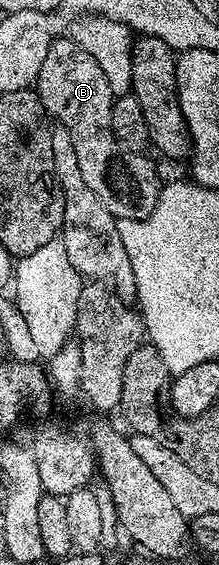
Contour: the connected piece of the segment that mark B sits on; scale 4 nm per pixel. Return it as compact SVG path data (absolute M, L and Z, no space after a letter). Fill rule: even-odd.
M56 37L46 52L46 60L42 60L42 68L36 77L34 89L40 95L49 119L57 126L64 126L66 132L70 132L70 140L74 140L74 152L78 152L78 168L82 168L82 176L90 192L94 192L94 196L102 200L106 212L110 212L117 220L148 218L158 204L162 179L155 164L148 159L147 153L135 154L134 151L127 150L114 136L110 124L114 95L110 92L110 84L106 84L106 75L102 73L102 68L98 68L94 61L94 56L90 56L86 48L79 46L75 37Z

